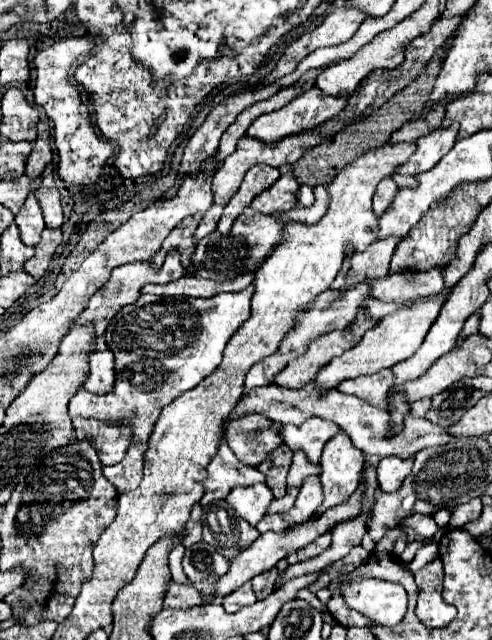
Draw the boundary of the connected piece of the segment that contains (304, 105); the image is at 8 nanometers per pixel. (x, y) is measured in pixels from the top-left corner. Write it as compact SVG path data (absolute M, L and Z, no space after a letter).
M313 86L311 90L307 90L305 94L297 96L295 100L291 100L287 106L283 106L281 110L269 112L259 116L247 130L247 136L263 140L263 142L279 142L291 134L299 134L303 130L311 130L319 124L323 124L325 120L331 120L333 116L337 116L343 108L347 106L347 96L327 96L323 94L317 86Z

